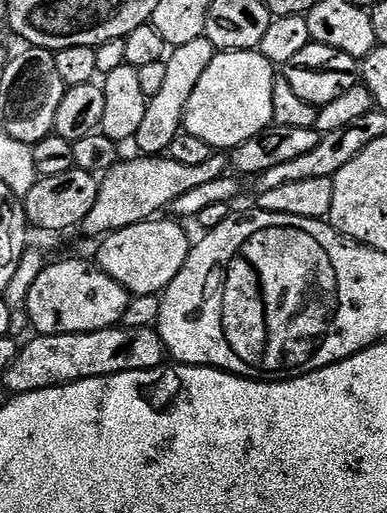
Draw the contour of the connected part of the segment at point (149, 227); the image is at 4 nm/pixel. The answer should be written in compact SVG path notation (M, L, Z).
M162 220L132 224L128 228L114 230L101 239L102 247L98 250L96 265L130 291L131 295L161 295L170 287L172 280L176 280L180 268L184 268L190 255L192 238L186 235L182 227L185 225L178 220L158 221Z

